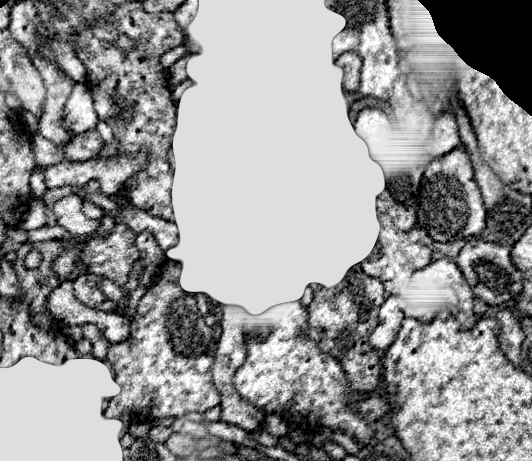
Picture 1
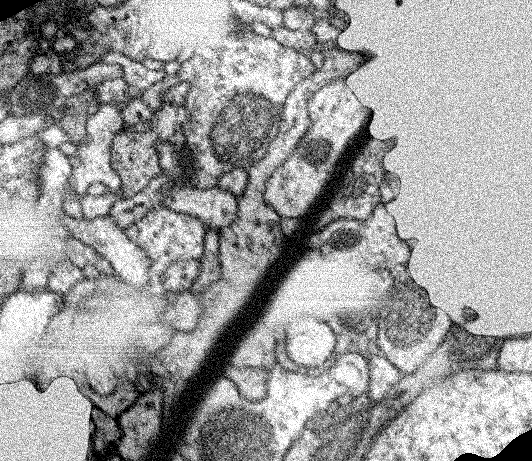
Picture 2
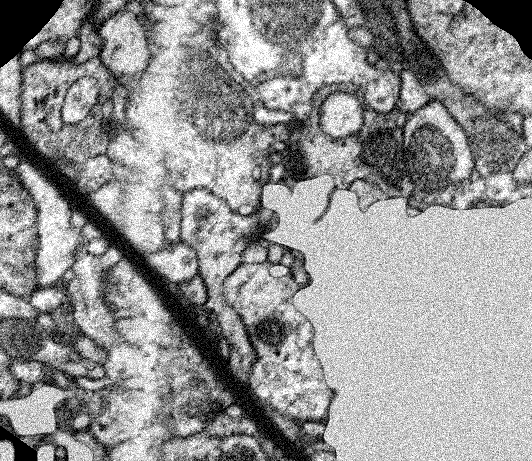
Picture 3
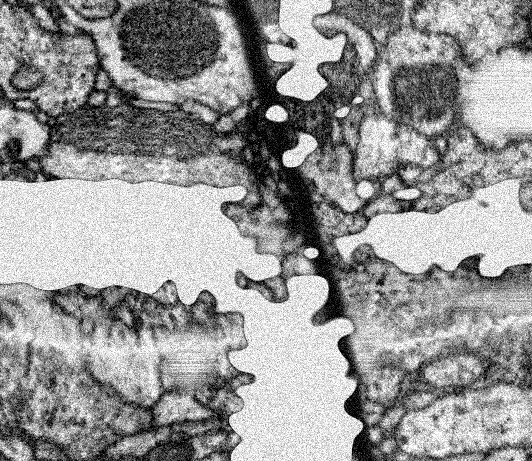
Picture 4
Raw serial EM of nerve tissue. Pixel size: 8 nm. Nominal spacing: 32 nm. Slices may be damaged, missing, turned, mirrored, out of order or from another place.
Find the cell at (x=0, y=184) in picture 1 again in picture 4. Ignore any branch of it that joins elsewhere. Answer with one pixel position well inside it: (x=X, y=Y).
(x=7, y=379)

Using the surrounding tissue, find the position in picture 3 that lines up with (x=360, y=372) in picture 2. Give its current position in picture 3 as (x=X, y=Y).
(x=391, y=93)

